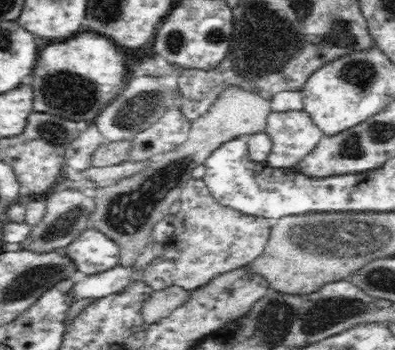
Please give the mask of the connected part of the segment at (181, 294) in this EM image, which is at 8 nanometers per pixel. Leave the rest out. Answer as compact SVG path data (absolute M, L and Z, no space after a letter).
M177 287L154 291L150 295L150 299L143 304L140 311L140 323L150 325L156 323L171 315L172 311L186 304L186 301L192 297L192 290Z

